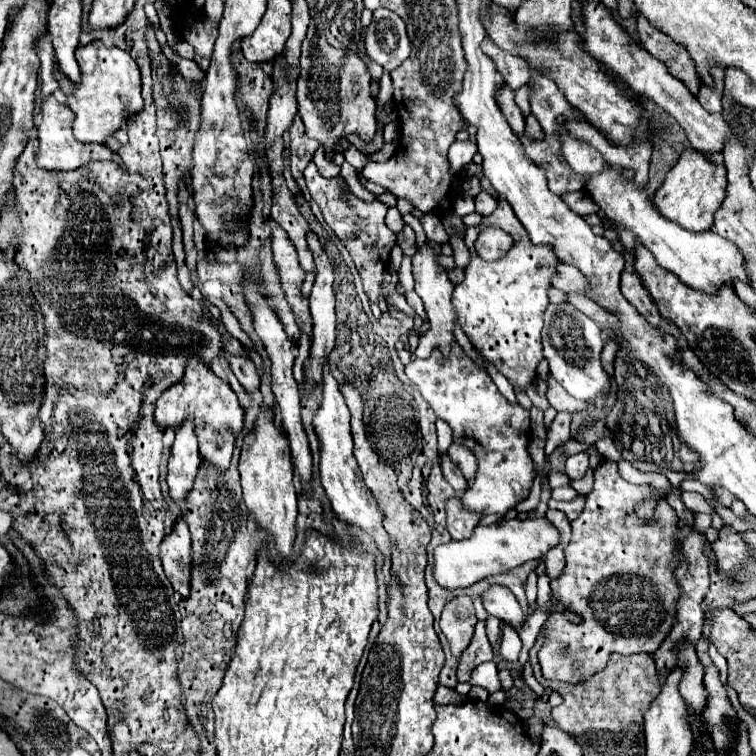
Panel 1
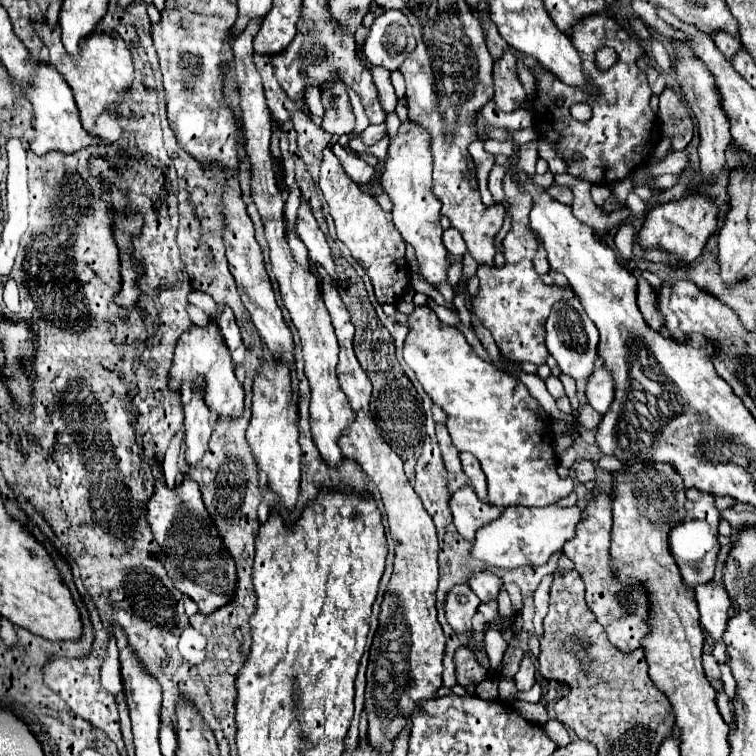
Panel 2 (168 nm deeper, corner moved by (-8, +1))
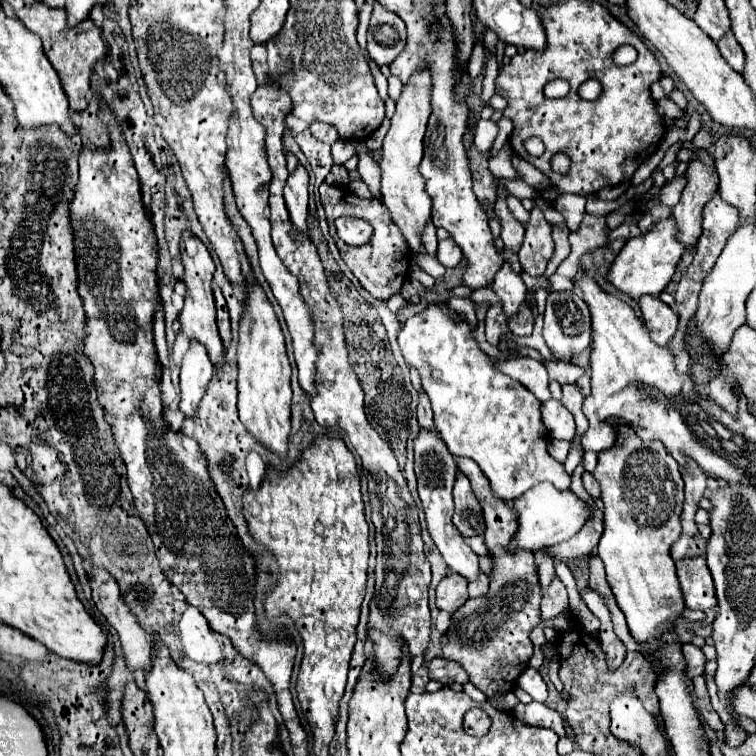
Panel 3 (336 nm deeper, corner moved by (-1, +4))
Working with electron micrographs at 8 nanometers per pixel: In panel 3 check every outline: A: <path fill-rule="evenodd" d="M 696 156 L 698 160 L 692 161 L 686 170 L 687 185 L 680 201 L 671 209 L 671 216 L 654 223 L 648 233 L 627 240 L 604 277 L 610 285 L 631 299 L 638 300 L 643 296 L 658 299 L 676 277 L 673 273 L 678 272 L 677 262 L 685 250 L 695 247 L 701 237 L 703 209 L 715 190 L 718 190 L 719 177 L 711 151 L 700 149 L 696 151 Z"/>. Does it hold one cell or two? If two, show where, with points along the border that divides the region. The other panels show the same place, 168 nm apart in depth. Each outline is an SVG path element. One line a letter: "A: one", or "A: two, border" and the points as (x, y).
A: two, border (672, 215), (674, 227), (677, 230), (677, 239), (686, 248)

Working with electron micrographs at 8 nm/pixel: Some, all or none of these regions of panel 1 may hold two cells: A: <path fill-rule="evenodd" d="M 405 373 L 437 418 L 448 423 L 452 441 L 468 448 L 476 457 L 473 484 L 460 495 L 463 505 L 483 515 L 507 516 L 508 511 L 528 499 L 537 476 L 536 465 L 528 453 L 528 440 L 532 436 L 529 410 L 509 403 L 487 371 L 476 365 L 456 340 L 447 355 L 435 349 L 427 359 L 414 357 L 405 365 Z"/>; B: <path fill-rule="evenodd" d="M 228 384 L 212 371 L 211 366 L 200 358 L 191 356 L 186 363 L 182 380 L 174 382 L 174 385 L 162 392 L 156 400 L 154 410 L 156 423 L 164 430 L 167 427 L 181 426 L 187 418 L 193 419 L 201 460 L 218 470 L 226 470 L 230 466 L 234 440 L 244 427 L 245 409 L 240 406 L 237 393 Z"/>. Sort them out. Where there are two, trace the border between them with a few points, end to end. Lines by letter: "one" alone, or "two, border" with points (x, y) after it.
A: one
B: one

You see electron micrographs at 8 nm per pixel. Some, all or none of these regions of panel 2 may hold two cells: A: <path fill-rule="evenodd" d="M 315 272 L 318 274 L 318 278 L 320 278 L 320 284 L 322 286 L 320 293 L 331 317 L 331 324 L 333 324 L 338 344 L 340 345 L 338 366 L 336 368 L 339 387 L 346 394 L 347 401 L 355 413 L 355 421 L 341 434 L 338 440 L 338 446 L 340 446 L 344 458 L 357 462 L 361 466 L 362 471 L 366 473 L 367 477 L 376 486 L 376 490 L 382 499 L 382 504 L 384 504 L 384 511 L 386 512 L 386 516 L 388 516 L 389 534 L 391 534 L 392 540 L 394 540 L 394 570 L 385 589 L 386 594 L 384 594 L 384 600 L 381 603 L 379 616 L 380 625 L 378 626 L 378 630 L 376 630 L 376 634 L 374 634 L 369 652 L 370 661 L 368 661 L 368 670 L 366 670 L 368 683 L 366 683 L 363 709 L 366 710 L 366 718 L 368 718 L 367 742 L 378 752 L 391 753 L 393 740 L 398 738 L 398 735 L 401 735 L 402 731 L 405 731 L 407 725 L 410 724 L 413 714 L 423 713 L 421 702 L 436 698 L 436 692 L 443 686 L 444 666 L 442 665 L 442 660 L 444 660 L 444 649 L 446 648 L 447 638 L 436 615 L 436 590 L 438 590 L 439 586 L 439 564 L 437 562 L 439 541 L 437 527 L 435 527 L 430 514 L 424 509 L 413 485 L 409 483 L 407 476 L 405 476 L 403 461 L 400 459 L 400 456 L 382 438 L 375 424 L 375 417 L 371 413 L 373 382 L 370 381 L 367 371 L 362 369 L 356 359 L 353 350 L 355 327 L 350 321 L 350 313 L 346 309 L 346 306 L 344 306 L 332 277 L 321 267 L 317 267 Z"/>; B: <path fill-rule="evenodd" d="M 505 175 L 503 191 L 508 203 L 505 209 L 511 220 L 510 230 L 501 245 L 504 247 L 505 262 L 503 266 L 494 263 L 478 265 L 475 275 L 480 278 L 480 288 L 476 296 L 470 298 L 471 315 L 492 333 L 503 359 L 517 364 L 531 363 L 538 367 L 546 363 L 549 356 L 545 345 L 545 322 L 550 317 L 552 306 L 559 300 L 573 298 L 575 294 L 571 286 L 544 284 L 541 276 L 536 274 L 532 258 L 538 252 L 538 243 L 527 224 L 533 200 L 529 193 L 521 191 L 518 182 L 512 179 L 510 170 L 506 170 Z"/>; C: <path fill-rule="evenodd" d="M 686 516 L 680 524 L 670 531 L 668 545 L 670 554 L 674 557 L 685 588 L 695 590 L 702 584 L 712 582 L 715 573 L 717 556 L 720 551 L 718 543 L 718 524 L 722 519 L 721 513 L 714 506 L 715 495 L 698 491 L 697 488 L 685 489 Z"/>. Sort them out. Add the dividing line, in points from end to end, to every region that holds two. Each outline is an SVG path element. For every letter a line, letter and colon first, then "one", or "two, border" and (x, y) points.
A: one
B: one
C: one

